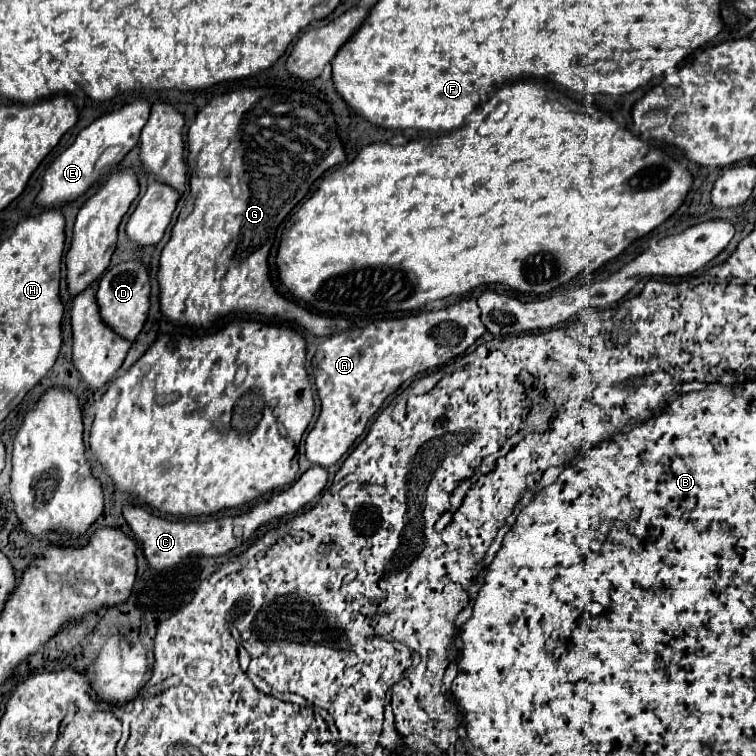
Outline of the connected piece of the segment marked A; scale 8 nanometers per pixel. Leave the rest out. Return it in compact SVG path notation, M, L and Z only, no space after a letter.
M475 299L455 303L441 311L423 311L417 315L409 315L401 318L382 319L369 323L364 328L348 329L325 339L319 343L315 359L313 359L313 377L317 385L317 393L321 399L321 413L315 423L315 427L309 431L305 439L307 459L313 465L331 467L335 465L347 449L353 445L353 441L365 431L367 421L379 411L383 401L393 395L401 383L407 379L425 373L433 367L445 365L447 361L461 355L469 345L473 345L481 335L485 333L485 325L479 317L479 307Z

